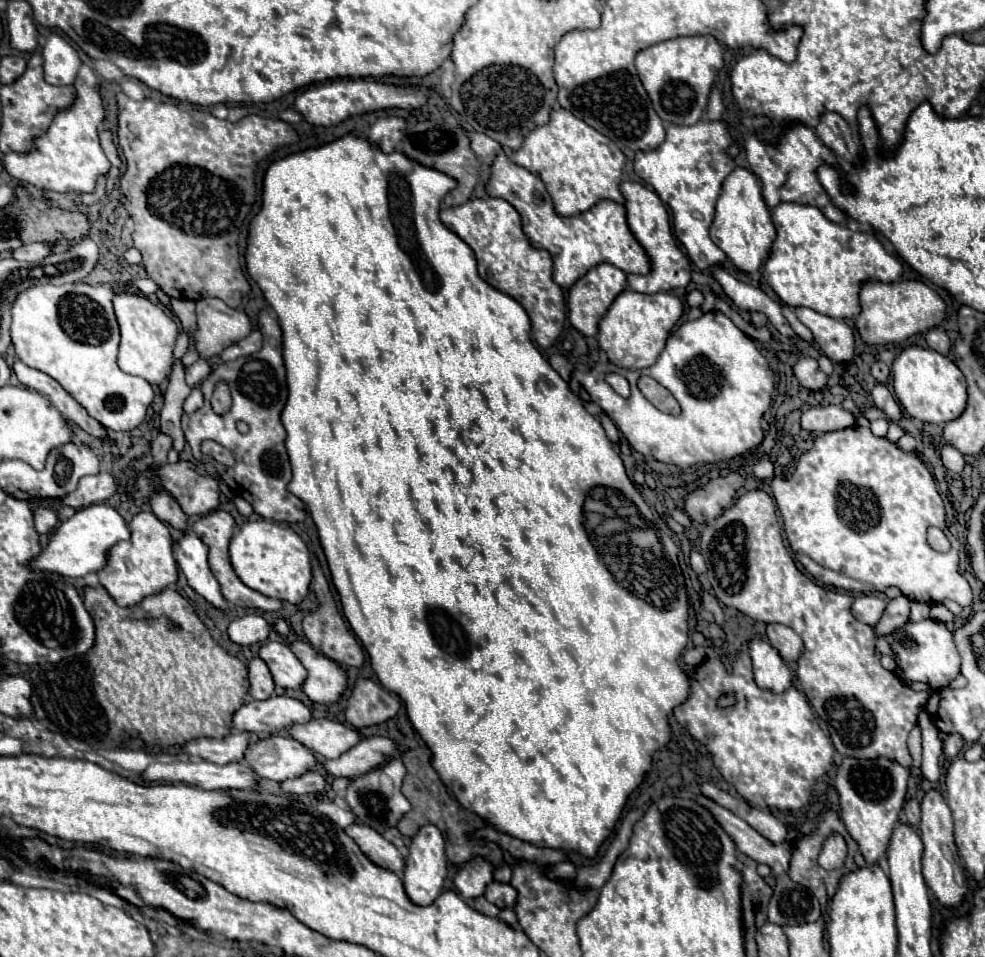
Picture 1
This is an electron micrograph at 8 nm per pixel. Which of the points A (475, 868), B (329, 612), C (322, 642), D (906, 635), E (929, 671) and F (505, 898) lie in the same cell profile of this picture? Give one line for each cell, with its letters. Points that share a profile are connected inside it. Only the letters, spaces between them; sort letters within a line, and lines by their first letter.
A
B C
D E
F

